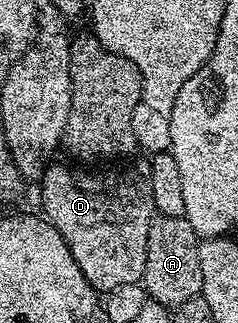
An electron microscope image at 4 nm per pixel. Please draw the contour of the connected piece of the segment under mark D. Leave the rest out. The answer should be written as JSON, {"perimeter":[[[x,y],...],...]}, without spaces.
{"perimeter":[[[48,164],[41,174],[43,181],[42,216],[65,239],[81,275],[96,291],[106,291],[121,287],[124,283],[140,283],[145,271],[145,243],[149,239],[149,223],[156,216],[153,203],[153,183],[149,183],[148,166],[139,165],[136,169],[95,169]]]}

